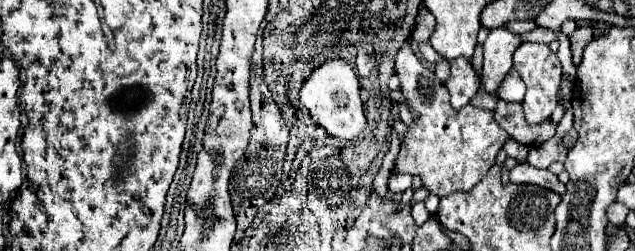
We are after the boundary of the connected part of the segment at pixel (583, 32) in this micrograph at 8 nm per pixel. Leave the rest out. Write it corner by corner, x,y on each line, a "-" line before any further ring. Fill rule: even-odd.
578,26
572,36
570,36
570,46
572,46
572,60
574,64
580,64
582,50
590,42
590,38
596,36
596,30
592,26

